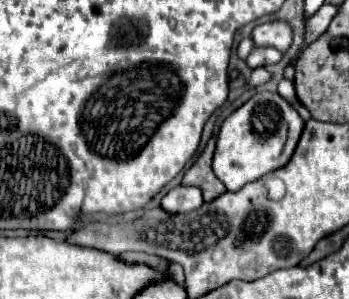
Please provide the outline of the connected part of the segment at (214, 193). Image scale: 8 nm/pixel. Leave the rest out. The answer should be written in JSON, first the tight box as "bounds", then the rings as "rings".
{"bounds":[182,137,226,201],"rings":[[[214,137],[208,141],[204,153],[198,157],[198,161],[184,173],[182,185],[194,185],[202,189],[204,201],[214,201],[216,197],[220,197],[226,187],[224,183],[220,183],[220,179],[214,175],[210,161],[212,161],[212,153],[214,153]]]}

